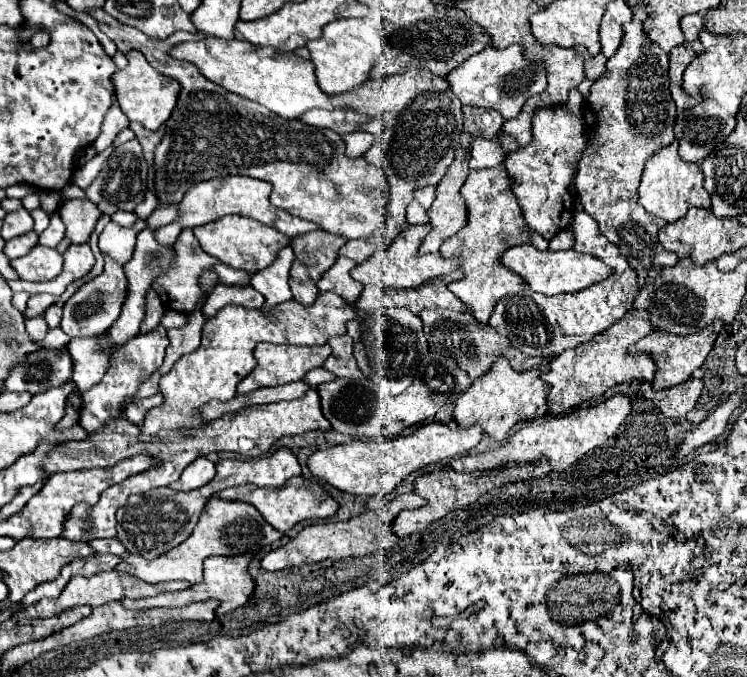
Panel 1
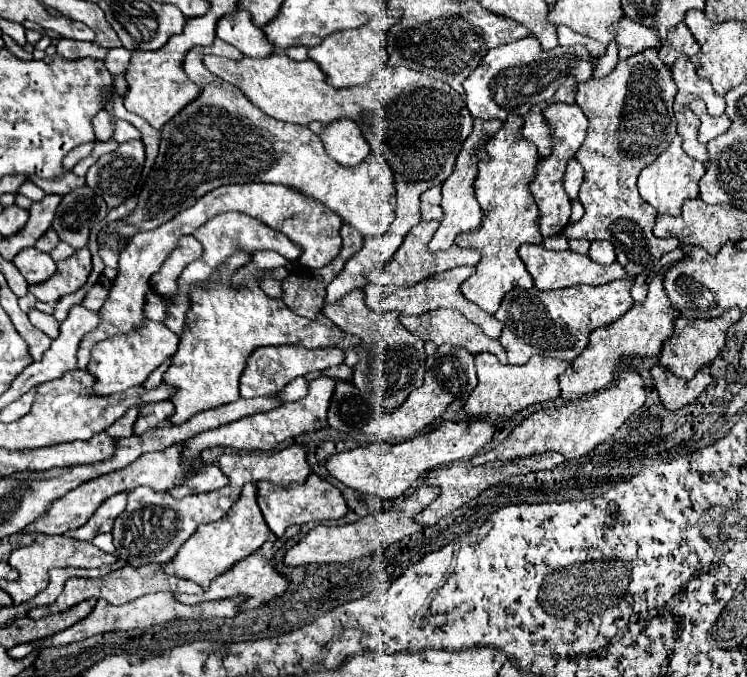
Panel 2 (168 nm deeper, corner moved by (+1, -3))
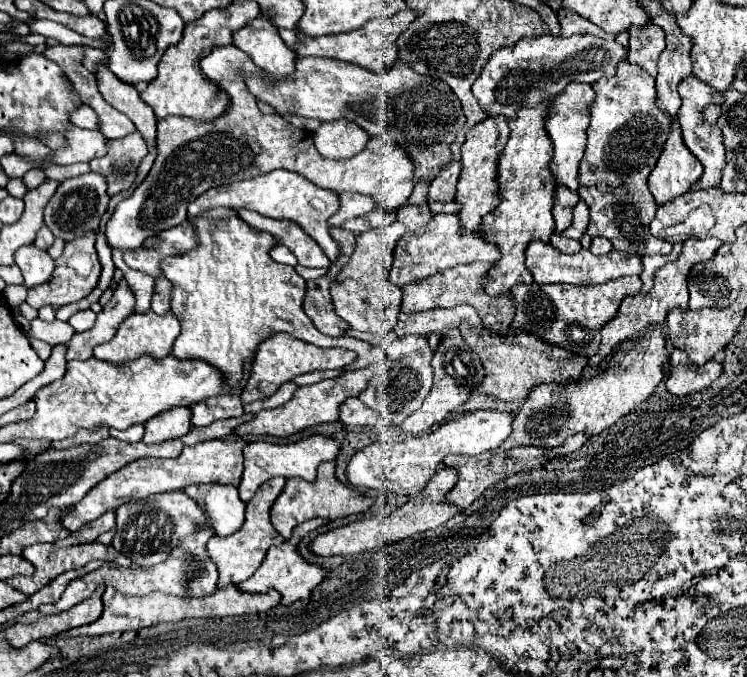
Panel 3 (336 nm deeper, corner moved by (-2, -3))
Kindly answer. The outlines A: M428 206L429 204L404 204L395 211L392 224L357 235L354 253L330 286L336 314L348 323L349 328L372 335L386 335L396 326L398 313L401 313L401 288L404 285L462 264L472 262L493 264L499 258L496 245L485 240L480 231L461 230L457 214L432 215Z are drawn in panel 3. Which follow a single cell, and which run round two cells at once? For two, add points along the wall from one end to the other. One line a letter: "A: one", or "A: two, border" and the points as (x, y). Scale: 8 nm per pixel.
A: two, border (433, 215), (421, 229), (408, 231), (396, 243), (388, 278), (401, 287)

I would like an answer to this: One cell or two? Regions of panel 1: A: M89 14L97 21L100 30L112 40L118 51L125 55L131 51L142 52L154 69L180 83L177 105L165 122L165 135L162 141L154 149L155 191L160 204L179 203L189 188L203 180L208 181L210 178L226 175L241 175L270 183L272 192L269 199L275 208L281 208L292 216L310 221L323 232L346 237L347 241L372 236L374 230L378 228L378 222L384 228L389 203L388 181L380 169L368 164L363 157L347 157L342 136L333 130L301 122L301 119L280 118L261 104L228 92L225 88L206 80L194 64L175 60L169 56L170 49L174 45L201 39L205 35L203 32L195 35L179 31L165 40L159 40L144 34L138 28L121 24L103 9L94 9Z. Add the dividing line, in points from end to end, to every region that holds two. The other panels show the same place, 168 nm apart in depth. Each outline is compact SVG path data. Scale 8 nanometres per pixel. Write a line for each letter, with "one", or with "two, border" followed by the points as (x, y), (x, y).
A: one

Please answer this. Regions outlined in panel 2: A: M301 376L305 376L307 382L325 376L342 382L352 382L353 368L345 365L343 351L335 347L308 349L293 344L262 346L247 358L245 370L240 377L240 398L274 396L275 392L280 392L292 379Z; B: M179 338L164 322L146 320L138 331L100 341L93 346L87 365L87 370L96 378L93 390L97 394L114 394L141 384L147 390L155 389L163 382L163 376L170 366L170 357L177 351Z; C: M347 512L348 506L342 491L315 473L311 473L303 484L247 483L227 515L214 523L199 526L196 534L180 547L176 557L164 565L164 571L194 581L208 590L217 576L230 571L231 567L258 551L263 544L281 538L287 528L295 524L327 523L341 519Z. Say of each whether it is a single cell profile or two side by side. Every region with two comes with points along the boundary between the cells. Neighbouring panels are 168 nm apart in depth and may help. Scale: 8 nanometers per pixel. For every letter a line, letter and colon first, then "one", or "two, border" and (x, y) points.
A: two, border (343, 362), (320, 370), (310, 371), (304, 375)
B: two, border (169, 360), (166, 359), (144, 383)
C: two, border (256, 483), (258, 507), (266, 525), (278, 537)

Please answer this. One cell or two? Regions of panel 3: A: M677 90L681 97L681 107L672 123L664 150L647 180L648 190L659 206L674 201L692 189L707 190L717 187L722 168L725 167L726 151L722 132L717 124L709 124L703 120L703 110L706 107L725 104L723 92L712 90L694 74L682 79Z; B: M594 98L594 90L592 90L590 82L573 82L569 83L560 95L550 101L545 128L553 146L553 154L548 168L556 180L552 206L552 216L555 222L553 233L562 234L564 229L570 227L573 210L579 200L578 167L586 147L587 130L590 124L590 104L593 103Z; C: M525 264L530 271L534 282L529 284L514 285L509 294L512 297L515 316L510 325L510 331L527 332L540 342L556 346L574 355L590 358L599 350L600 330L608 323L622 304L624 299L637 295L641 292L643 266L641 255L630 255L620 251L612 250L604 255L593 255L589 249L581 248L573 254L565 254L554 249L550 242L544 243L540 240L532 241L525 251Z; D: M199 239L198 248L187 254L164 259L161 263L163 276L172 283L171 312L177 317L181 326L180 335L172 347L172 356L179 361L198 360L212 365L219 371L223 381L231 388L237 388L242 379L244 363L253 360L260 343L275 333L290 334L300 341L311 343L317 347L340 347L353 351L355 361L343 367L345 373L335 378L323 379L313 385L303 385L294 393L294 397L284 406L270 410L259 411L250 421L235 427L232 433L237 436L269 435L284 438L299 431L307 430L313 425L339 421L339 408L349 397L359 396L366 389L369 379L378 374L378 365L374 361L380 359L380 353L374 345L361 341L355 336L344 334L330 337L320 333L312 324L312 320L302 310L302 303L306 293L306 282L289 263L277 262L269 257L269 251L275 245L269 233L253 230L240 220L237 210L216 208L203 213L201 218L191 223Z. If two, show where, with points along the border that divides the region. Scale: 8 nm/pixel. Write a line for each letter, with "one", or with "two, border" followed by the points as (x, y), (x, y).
A: two, border (675, 118), (681, 128), (683, 144), (703, 167), (703, 172), (694, 184), (694, 188)
B: two, border (556, 181), (563, 183), (577, 194)
C: two, border (639, 276), (631, 274), (619, 276), (606, 282), (582, 285), (534, 282)
D: two, border (373, 364), (359, 368), (345, 371)

